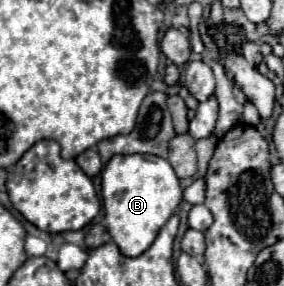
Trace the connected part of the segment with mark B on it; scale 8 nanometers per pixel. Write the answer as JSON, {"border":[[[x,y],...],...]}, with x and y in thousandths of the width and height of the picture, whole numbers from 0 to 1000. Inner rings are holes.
{"border":[[[405,542],[363,591],[356,682],[363,682],[377,801],[391,815],[398,850],[412,850],[412,864],[426,871],[426,885],[440,899],[489,899],[504,878],[518,878],[532,864],[560,801],[588,780],[588,766],[630,724],[630,710],[644,696],[644,661],[623,640],[623,612],[588,556],[542,542]]]}

